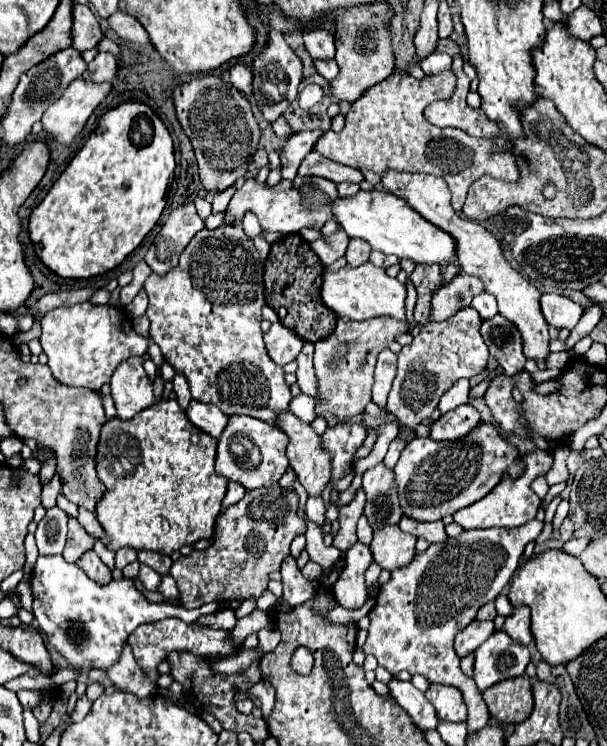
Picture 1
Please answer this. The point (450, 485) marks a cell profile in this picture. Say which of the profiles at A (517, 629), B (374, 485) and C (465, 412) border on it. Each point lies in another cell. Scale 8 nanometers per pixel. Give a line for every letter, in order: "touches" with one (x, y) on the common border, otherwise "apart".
A: apart
B: touches (397, 493)
C: touches (455, 439)

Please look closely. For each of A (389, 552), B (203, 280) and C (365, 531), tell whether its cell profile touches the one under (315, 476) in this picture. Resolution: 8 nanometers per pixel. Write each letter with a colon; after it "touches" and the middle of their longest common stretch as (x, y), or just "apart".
A: apart
B: touches (279, 412)
C: apart

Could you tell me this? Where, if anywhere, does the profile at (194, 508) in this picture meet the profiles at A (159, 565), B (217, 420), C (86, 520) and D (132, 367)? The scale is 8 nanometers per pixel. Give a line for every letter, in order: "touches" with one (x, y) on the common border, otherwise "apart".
A: touches (153, 550)
B: touches (199, 428)
C: touches (100, 527)
D: touches (136, 414)

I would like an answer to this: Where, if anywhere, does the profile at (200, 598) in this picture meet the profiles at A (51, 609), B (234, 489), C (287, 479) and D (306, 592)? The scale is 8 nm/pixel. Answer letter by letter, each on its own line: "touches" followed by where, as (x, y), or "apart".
A: touches (208, 602)
B: touches (235, 503)
C: touches (283, 488)
D: touches (281, 562)

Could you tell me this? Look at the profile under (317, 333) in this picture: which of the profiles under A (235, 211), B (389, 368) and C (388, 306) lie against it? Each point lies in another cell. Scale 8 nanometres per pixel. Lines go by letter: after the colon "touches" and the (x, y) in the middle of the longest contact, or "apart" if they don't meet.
A: touches (290, 233)
B: apart
C: touches (321, 297)

